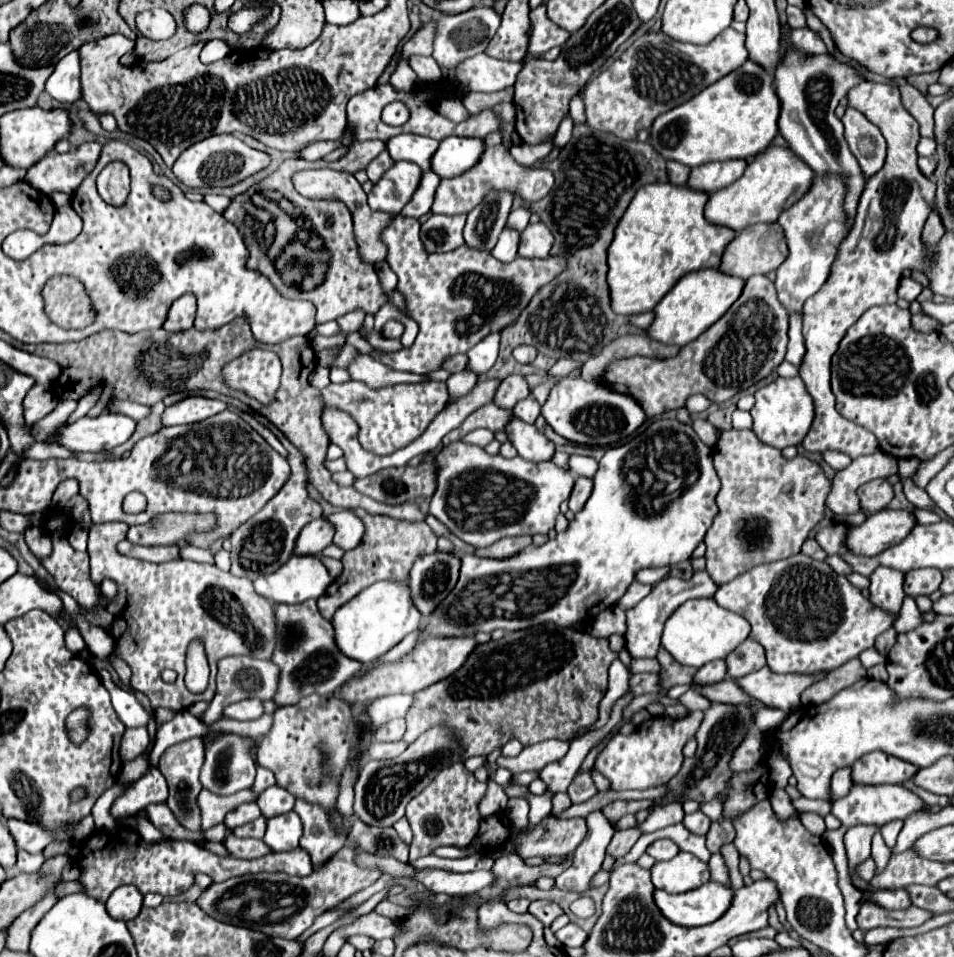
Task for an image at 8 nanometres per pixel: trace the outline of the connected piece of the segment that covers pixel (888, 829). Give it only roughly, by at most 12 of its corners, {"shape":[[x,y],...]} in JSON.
{"shape":[[901,821],[881,827],[887,847],[895,847],[897,835],[903,829]]}

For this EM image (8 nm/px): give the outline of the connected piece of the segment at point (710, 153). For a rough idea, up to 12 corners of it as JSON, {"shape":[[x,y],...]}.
{"shape":[[735,73],[659,115],[651,147],[699,167],[777,133],[773,75]]}

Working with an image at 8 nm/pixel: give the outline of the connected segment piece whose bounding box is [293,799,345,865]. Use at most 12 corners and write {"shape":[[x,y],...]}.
{"shape":[[297,799],[299,845],[313,865],[327,861],[345,845],[323,807]]}

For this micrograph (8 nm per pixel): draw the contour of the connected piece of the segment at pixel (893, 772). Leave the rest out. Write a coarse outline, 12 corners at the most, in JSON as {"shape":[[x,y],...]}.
{"shape":[[867,753],[851,767],[859,785],[903,783],[915,775],[907,761]]}

